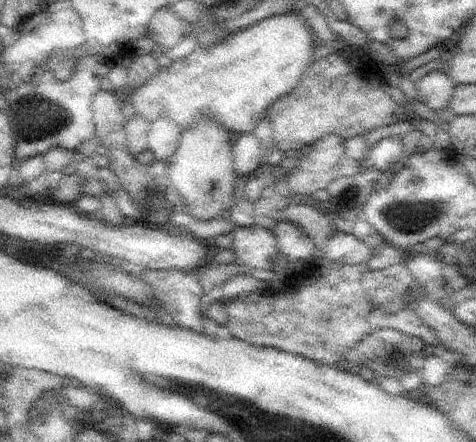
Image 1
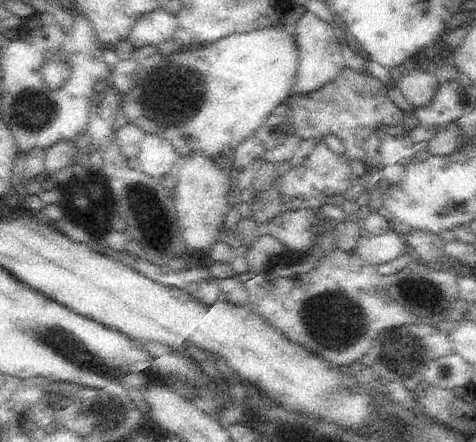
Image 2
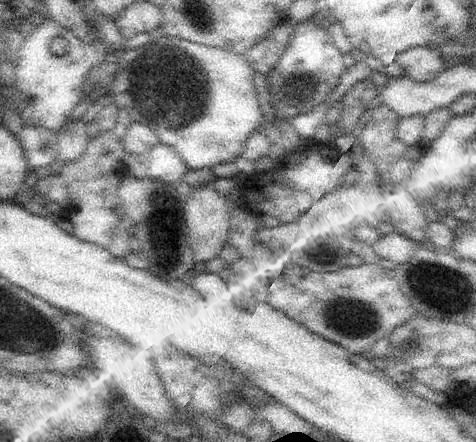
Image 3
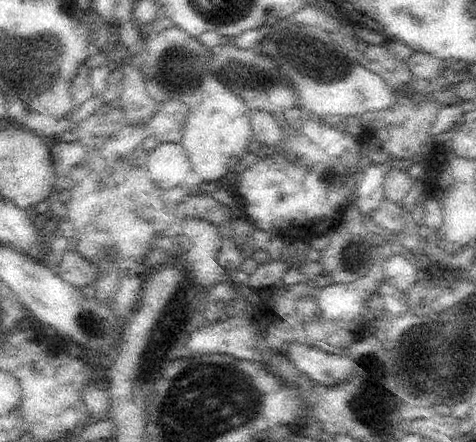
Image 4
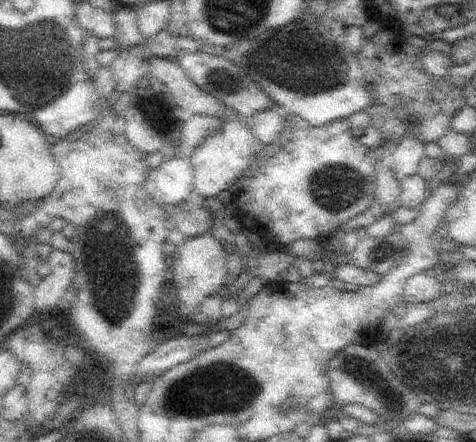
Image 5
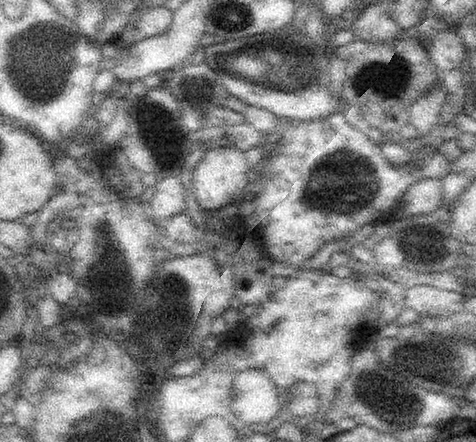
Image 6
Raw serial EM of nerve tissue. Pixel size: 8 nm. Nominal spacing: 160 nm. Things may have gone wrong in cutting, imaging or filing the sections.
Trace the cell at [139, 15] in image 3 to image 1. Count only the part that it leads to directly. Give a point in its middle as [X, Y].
[167, 29]

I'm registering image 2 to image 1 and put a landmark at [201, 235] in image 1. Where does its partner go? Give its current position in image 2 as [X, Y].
[195, 244]

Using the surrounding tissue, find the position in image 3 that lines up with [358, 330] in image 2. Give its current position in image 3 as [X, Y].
[365, 324]

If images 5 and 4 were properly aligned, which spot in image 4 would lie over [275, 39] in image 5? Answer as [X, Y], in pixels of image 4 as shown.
[265, 26]

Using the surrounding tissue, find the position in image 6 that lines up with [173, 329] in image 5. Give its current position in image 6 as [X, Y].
[168, 335]

